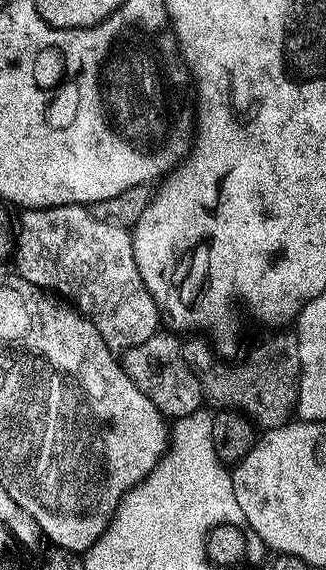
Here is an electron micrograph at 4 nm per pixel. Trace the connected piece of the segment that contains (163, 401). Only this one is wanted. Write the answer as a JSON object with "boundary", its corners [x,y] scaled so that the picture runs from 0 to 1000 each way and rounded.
{"boundary":[[[515,584],[466,586],[433,604],[414,604],[402,612],[380,616],[365,633],[390,660],[402,660],[414,681],[426,681],[426,688],[439,688],[439,695],[451,695],[463,709],[475,709],[475,716],[497,730],[518,737],[580,733],[623,712],[617,675],[598,653],[586,653],[574,632],[561,632],[558,595],[543,595],[552,591],[540,584]]]}

